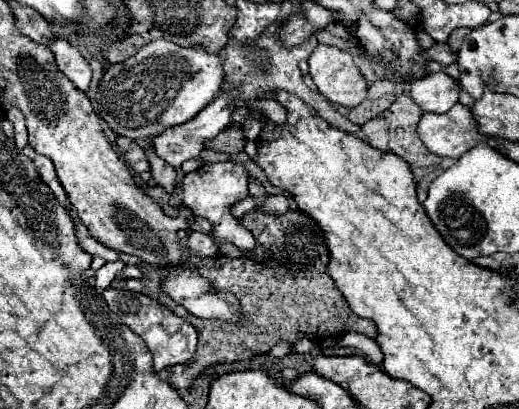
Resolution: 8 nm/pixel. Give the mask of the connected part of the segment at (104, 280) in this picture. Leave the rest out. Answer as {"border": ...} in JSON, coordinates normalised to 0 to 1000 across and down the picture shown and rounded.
{"border":[[[225,636],[225,641],[206,641],[206,645],[187,665],[183,694],[187,694],[191,704],[210,704],[210,694],[214,694],[218,680],[225,675],[225,665],[233,665],[237,655],[241,655],[241,645],[237,645],[233,636]]]}

